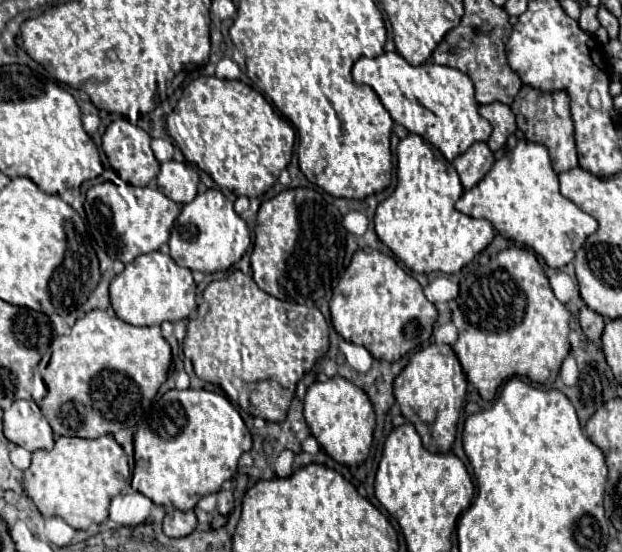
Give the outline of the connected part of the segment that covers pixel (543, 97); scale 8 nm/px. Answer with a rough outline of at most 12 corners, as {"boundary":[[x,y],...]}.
{"boundary":[[523,85],[511,109],[555,173],[577,165],[567,91]]}

